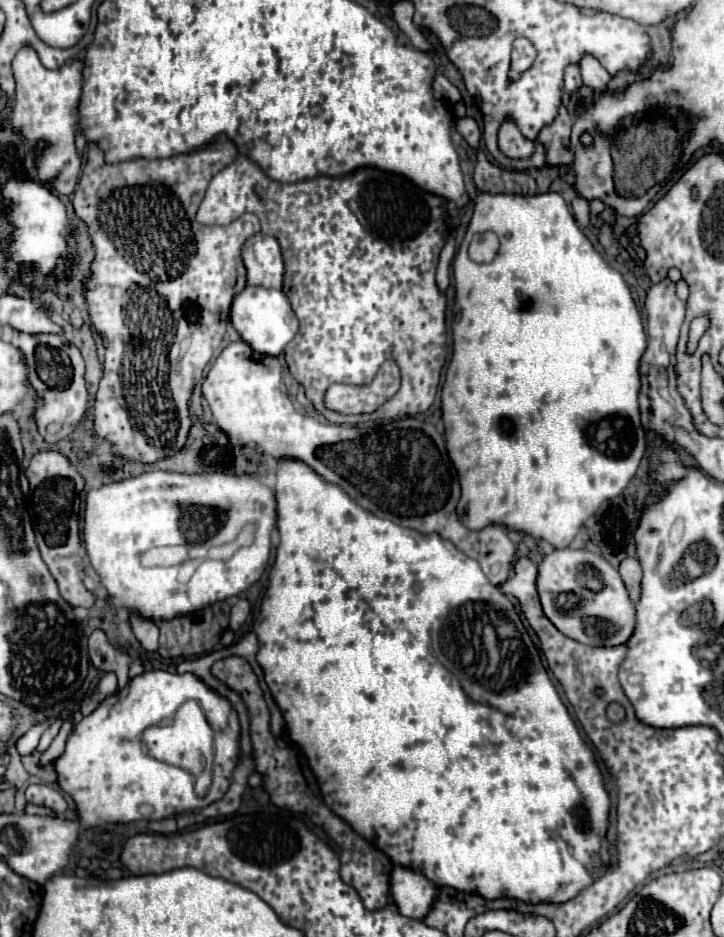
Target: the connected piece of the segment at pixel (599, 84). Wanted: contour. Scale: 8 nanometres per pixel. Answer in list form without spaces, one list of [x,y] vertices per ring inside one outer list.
[[[583,56],[579,68],[581,68],[583,84],[587,84],[595,94],[601,94],[601,92],[607,90],[609,74],[593,56]]]

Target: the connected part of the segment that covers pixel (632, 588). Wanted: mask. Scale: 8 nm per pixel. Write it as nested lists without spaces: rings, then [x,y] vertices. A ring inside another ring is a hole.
[[[625,558],[619,566],[619,574],[629,590],[631,600],[637,602],[641,594],[641,564],[637,562],[637,558]]]

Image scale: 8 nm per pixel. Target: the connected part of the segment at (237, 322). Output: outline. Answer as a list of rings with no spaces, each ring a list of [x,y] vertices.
[[[247,286],[241,294],[235,296],[231,304],[231,324],[253,350],[269,356],[279,356],[299,330],[297,316],[293,314],[285,294],[263,286]]]

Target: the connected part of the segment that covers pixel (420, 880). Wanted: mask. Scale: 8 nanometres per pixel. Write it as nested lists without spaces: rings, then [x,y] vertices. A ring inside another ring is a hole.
[[[401,866],[393,868],[391,894],[401,914],[415,920],[423,920],[425,914],[429,914],[437,892],[437,886],[429,882],[423,874]]]

